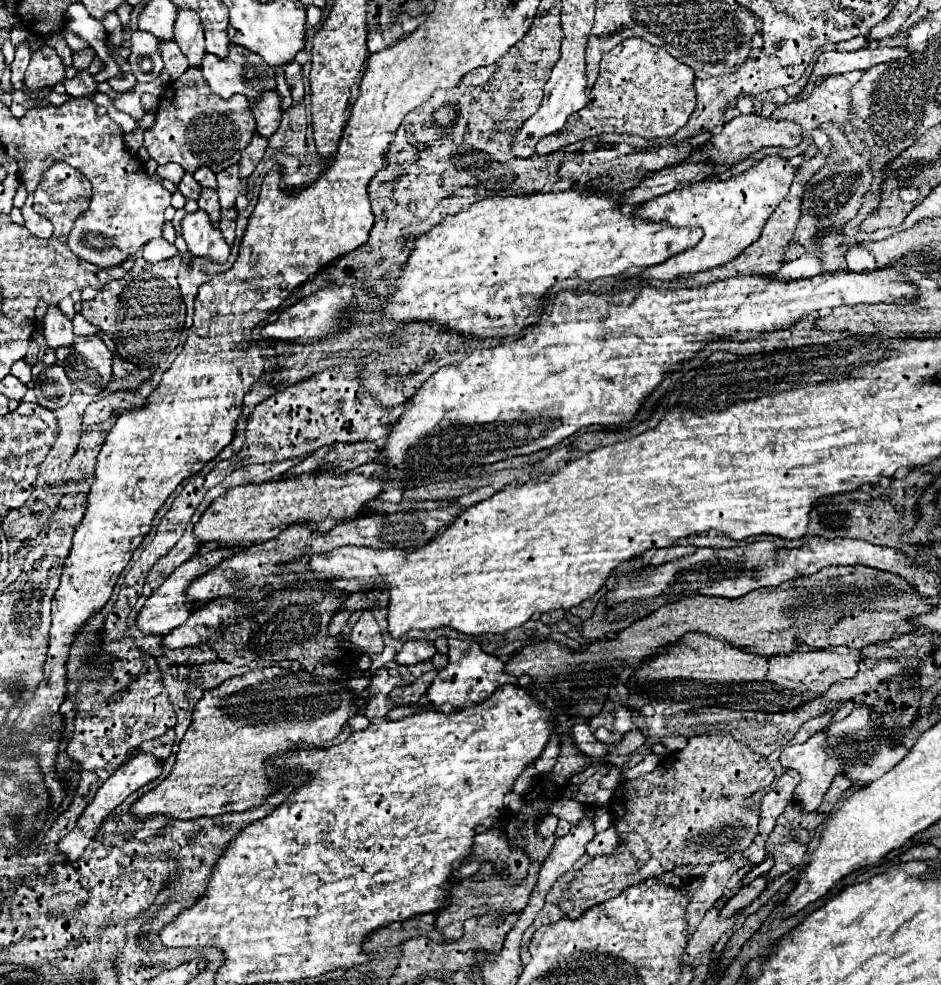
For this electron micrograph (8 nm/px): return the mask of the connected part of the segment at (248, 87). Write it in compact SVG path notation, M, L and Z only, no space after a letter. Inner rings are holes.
M231 45L229 59L219 59L219 57L207 53L205 59L203 59L201 71L203 71L203 77L207 79L211 91L221 95L223 99L229 99L229 97L239 93L239 95L245 95L251 101L259 101L265 91L277 89L275 69L265 65L265 61L261 61L261 57L257 57L255 53L249 53L245 47L239 47L239 45Z

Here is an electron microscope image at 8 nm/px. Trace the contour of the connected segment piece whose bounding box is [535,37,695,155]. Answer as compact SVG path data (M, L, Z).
M629 37L611 53L603 55L597 83L589 93L589 103L573 113L559 133L541 139L535 147L536 152L550 154L575 141L605 133L631 133L645 139L671 137L689 121L695 109L693 83L695 73L691 67L679 63L665 49Z

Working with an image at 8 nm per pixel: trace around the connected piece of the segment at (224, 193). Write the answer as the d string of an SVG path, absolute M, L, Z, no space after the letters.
M231 165L223 173L217 173L217 183L221 209L233 209L235 199L239 195L239 165Z

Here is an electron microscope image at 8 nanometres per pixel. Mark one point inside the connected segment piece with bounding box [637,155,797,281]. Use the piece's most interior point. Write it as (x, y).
(732, 213)

